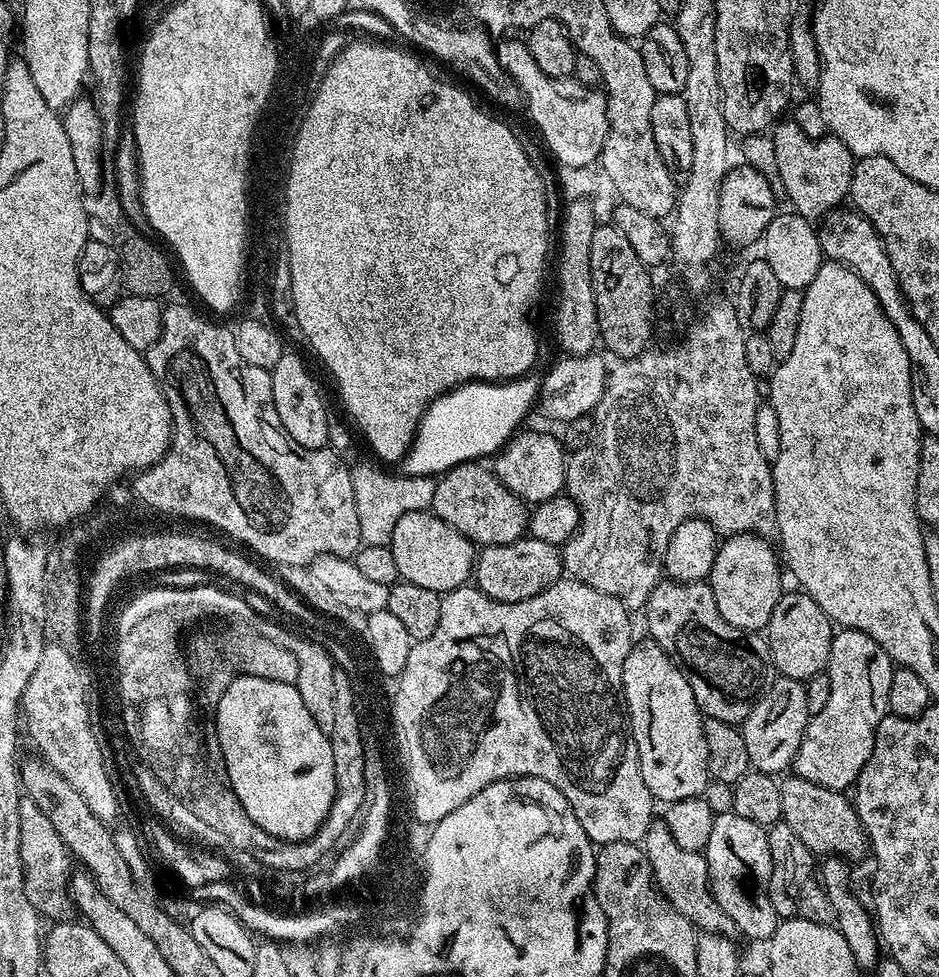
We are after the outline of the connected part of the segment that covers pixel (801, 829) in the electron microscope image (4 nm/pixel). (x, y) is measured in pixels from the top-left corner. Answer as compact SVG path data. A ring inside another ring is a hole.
M788 774L780 780L782 794L782 823L790 826L802 842L817 857L843 856L849 862L855 862L860 855L869 851L868 835L864 832L864 823L858 818L855 803L847 800L844 792L835 792L826 786L806 782L806 778Z

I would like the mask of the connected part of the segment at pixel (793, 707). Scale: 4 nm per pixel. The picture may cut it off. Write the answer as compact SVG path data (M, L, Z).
M788 676L773 679L772 685L760 695L742 725L746 754L750 754L752 768L769 774L787 773L798 754L798 746L802 746L809 719L804 684Z

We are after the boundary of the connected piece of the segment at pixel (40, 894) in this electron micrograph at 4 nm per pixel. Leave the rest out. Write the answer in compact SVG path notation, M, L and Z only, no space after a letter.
M21 799L20 818L22 824L22 866L26 882L26 898L30 898L30 906L39 912L48 922L68 922L73 919L74 905L70 891L70 881L74 875L73 857L58 830L46 818L35 800Z

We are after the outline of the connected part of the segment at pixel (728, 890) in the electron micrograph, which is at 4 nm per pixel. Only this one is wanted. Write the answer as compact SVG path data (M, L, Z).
M734 811L717 815L714 830L710 830L706 855L712 893L730 922L734 922L737 933L761 942L771 940L778 917L774 905L770 903L772 855L766 829Z

